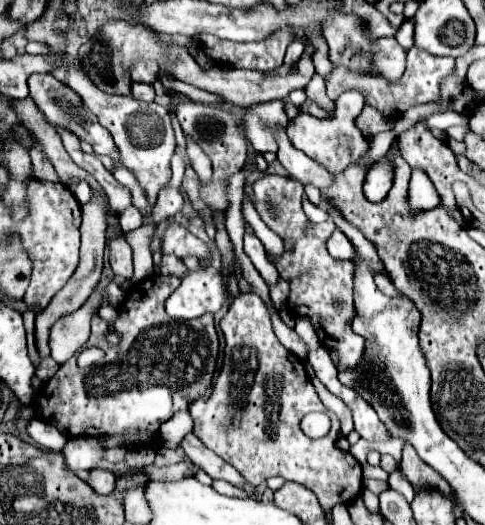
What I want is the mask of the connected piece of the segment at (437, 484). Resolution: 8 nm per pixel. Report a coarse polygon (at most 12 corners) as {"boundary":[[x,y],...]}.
{"boundary":[[404,445],[401,469],[415,489],[427,485],[455,499],[445,479]]}

